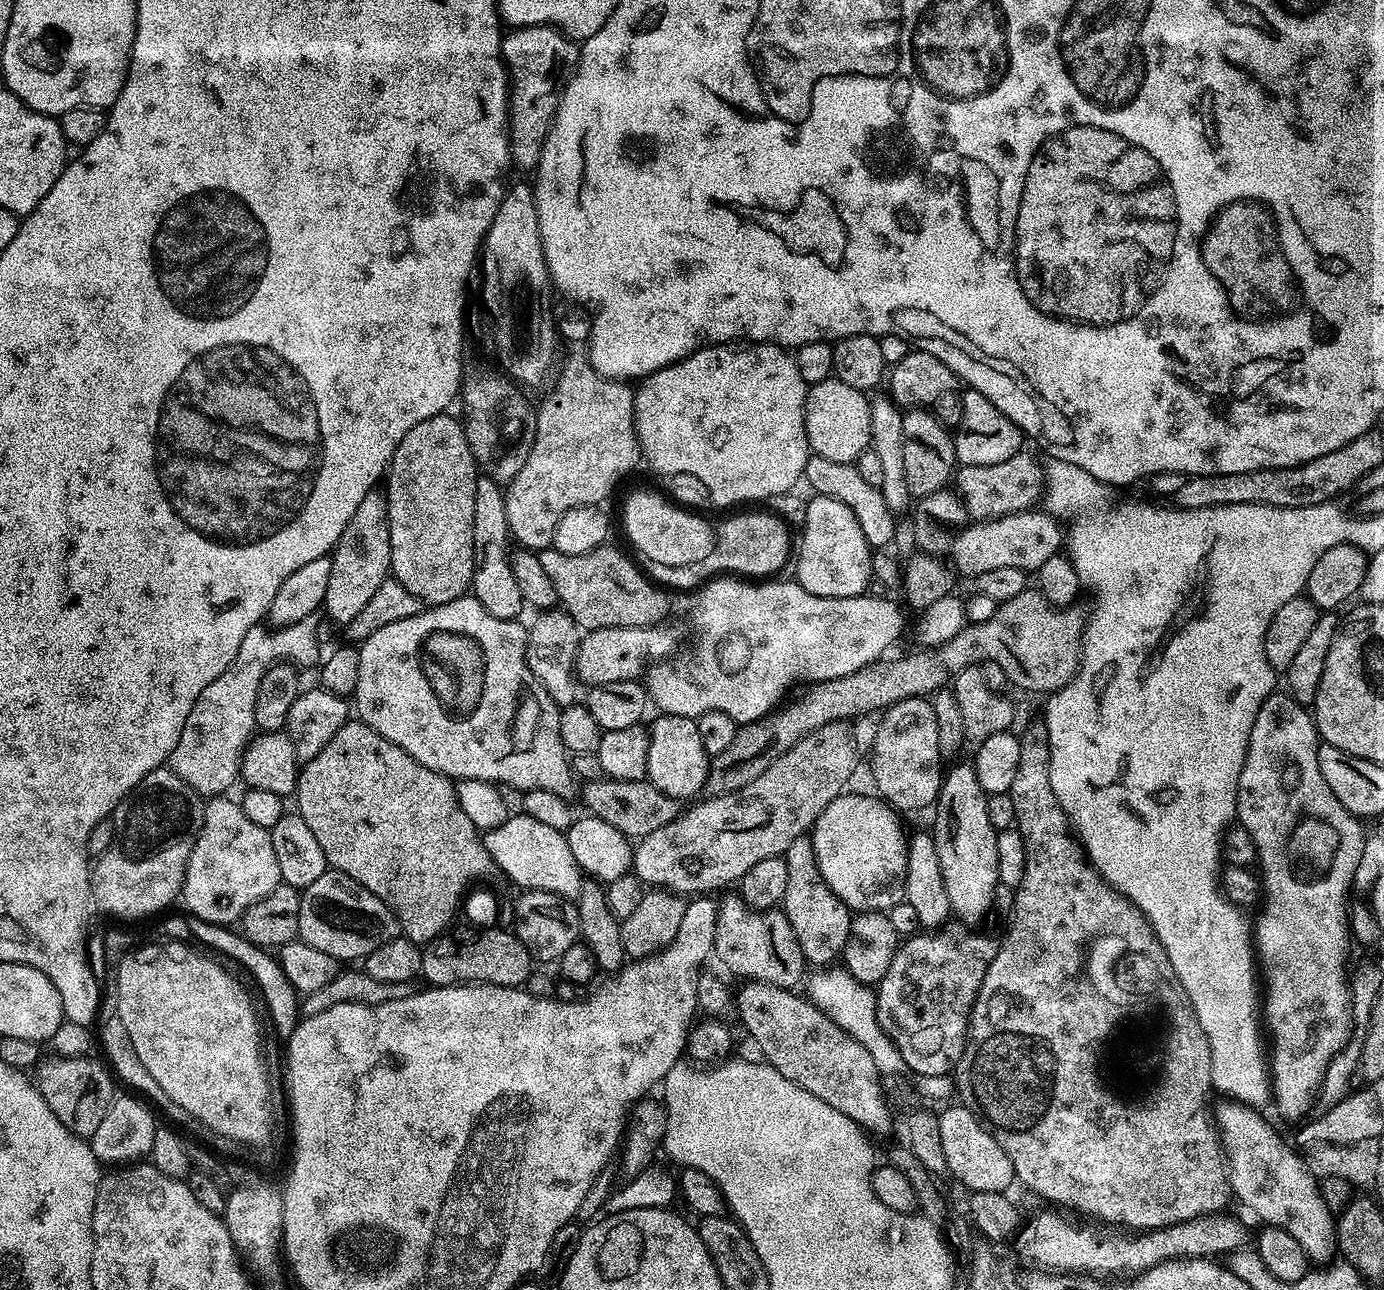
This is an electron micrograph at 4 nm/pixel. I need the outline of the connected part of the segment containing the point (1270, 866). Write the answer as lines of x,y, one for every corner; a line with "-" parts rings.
1276,690
1262,702
1258,710
1258,718
1254,718
1254,730
1250,730
1248,753
1242,766
1242,774
1238,778
1238,798
1236,799
1236,814
1238,824
1245,828
1253,839
1256,847
1258,867
1264,871
1262,874
1262,903
1259,905
1260,917
1254,920
1254,952
1258,957
1258,972
1264,975
1264,988
1262,984
1262,1020
1268,1023
1266,1036
1272,1039
1272,1052
1270,1048
1270,1096
1276,1100
1276,1108
1288,1120
1300,1120
1312,1108
1312,1103
1317,1103
1318,1093
1330,1062
1348,1044
1348,1039
1353,1032
1352,995
1349,992
1350,965
1348,966
1348,947
1354,944
1350,935
1350,899
1348,892
1353,891
1352,879
1354,870
1358,870
1358,858
1362,858
1362,846
1366,839
1366,831
1359,819
1334,798
1334,790
1326,786
1326,778
1322,778
1322,770
1318,766
1318,750
1321,739
1316,731
1316,722
1313,713
1303,704
1299,704
1287,691

